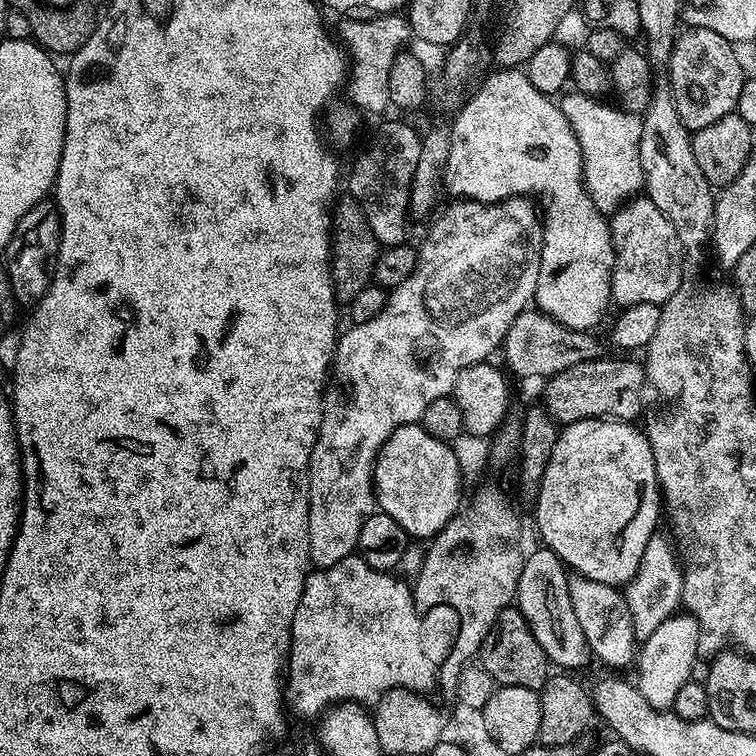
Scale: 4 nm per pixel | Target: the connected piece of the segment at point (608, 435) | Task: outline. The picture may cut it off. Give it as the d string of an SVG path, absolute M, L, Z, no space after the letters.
M605 418L603 420L579 420L573 424L563 425L559 429L554 450L550 454L550 462L546 466L546 474L542 474L540 493L534 505L536 521L534 527L539 532L539 539L543 547L549 548L555 556L560 557L561 562L573 573L593 579L596 582L623 586L632 580L633 574L638 568L638 562L642 560L642 553L646 550L646 542L650 542L652 536L657 535L656 523L662 520L662 497L660 486L656 482L656 467L654 466L654 454L650 450L650 442L643 431L636 429L632 422Z

